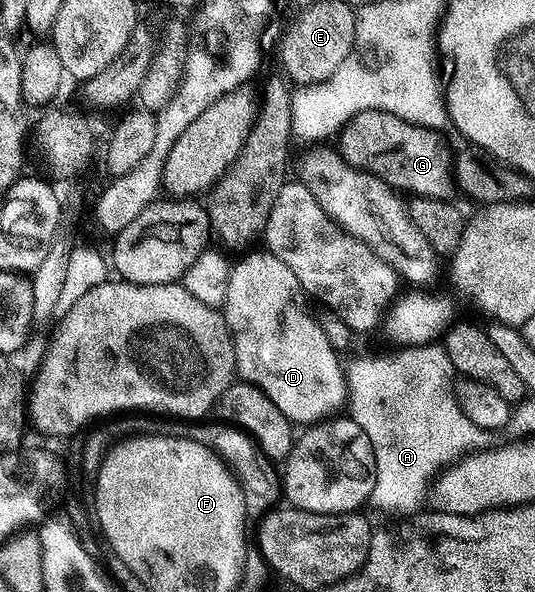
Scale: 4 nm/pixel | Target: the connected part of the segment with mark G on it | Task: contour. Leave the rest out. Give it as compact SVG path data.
M365 110L356 116L352 116L352 120L346 122L346 125L342 127L340 133L337 135L336 141L338 141L336 149L347 164L355 166L357 170L364 170L367 174L376 175L380 181L388 183L395 191L403 192L402 190L411 190L409 193L419 198L436 198L439 200L450 200L455 197L453 194L456 194L456 183L454 181L454 158L452 157L452 150L450 154L449 148L446 147L448 145L447 139L436 130L430 130L426 126L417 126L414 122L404 120L395 114L386 114L383 110Z

